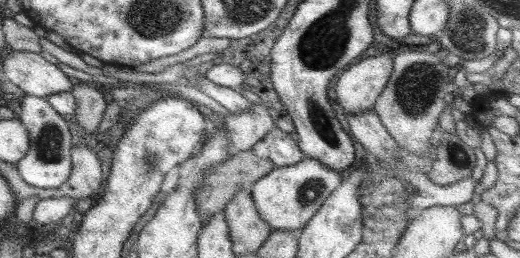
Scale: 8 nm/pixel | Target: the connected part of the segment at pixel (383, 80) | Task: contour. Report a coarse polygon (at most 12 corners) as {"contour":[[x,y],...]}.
{"contour":[[389,55],[357,61],[337,79],[346,116],[373,110],[393,69]]}

